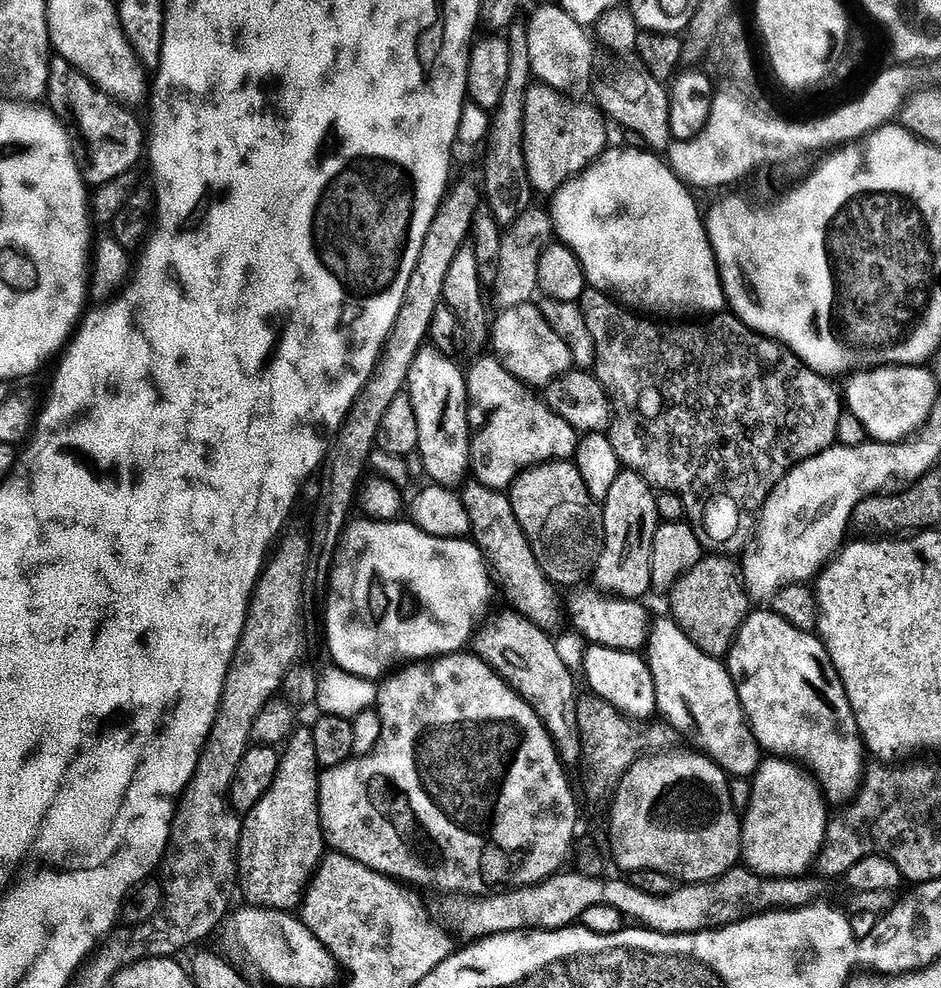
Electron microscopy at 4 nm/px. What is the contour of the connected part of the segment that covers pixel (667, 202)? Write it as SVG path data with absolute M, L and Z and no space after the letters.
M614 148L605 151L604 155L595 164L585 168L579 176L570 180L560 192L551 197L551 225L554 227L554 232L558 237L559 243L565 244L580 259L587 287L596 288L599 292L608 293L609 296L615 298L629 310L635 310L640 314L647 314L652 318L663 318L668 322L680 322L685 318L708 318L713 314L723 313L725 311L724 284L720 281L722 269L716 263L716 253L712 250L712 243L708 241L708 229L705 217L702 215L702 208L700 212L695 198L691 196L693 193L690 191L689 185L685 184L665 161L663 164L660 161L663 159L651 150L639 152L636 148Z

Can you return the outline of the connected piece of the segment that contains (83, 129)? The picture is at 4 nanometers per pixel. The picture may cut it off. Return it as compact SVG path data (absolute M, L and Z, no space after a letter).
M53 55L48 65L46 104L55 112L56 119L67 125L77 137L80 135L88 147L78 152L80 172L84 175L85 184L99 186L112 183L120 175L133 171L139 160L141 163L146 152L146 128L140 125L139 118L132 113L135 111L113 96L99 91L85 72L79 72L61 56Z

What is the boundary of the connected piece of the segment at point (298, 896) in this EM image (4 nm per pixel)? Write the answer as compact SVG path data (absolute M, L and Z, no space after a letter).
M297 727L288 737L282 752L280 769L270 790L256 804L247 809L243 817L242 856L246 861L246 875L242 880L242 892L253 905L283 910L295 909L302 900L304 889L326 854L324 823L320 821L320 773L318 754L314 754L314 734L311 727Z

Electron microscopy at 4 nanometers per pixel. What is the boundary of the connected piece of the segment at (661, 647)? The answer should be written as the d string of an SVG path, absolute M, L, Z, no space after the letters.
M671 618L651 621L646 659L656 687L656 712L679 732L696 732L701 749L729 777L755 777L762 749L744 717L740 689L727 667L717 657L698 650Z

